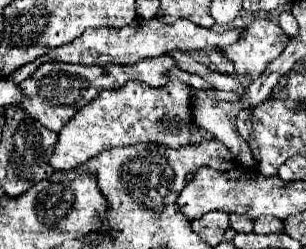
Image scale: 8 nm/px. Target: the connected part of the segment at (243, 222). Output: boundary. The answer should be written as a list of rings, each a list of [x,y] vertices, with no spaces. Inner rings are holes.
[[[230,215],[230,227],[238,233],[250,233],[254,227],[254,221],[248,217],[240,217],[240,215]]]

